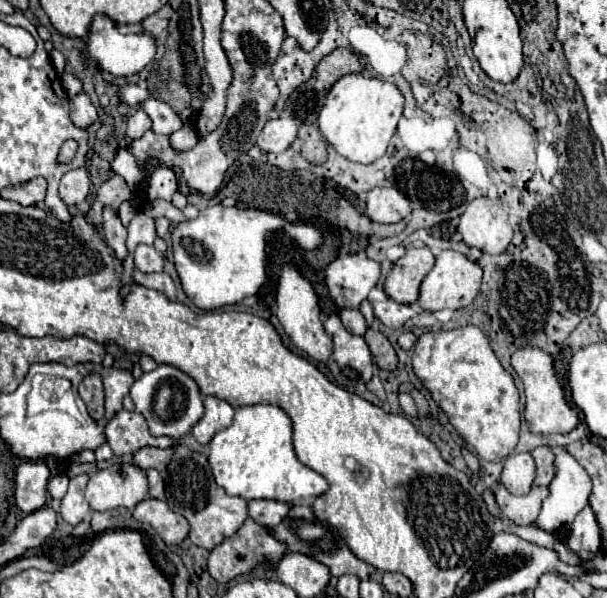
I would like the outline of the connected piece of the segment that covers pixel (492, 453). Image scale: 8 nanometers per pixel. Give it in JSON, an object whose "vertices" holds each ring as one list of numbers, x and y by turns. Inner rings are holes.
{"vertices":[[464,326,448,332,444,330,424,332,414,346,412,366,422,386,430,392,430,398,448,416,448,422,454,426,454,430,460,434,460,438,474,454,478,454,488,462,500,462,514,450,520,430,520,410,518,410,520,396,512,376,500,366,496,354,490,348,486,334,480,328]]}

